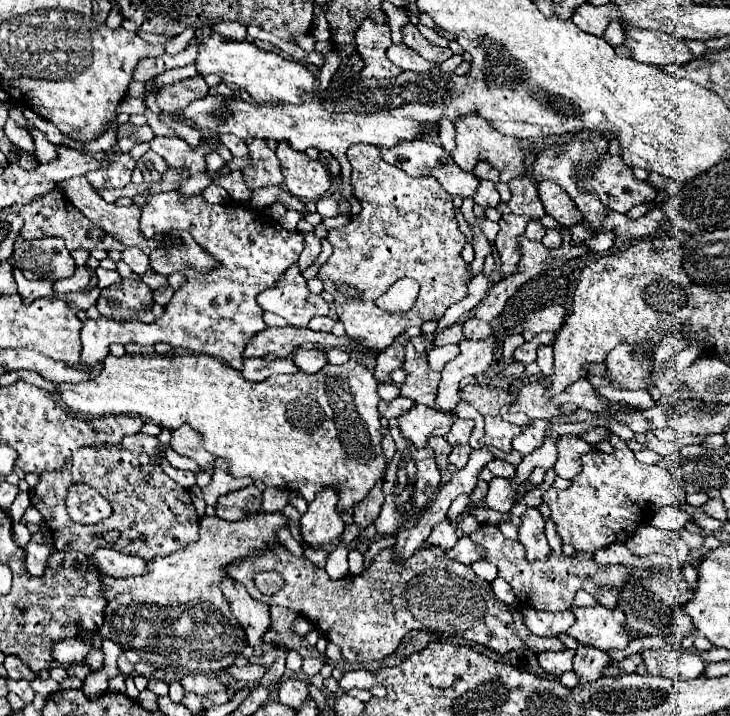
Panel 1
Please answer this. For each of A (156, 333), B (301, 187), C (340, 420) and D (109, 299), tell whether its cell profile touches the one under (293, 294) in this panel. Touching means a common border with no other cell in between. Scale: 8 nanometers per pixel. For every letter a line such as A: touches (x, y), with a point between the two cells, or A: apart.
A: touches (271, 287)
B: apart
C: apart
D: apart

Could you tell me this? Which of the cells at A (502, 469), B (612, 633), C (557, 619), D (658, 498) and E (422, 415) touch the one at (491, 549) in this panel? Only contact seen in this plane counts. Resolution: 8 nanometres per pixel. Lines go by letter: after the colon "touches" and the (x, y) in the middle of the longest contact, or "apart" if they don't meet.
A: apart
B: touches (606, 606)
C: touches (544, 610)
D: touches (584, 551)
E: apart

